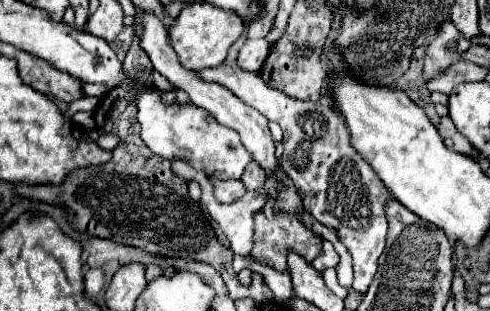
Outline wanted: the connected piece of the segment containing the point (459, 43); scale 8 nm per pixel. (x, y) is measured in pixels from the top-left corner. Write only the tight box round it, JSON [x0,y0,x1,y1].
[425,19,469,81]

